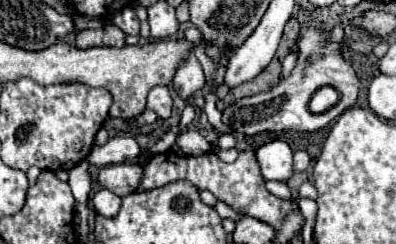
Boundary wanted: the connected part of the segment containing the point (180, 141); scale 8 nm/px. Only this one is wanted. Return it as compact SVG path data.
M185 131L177 137L177 145L185 155L203 155L211 151L211 145L197 131Z

